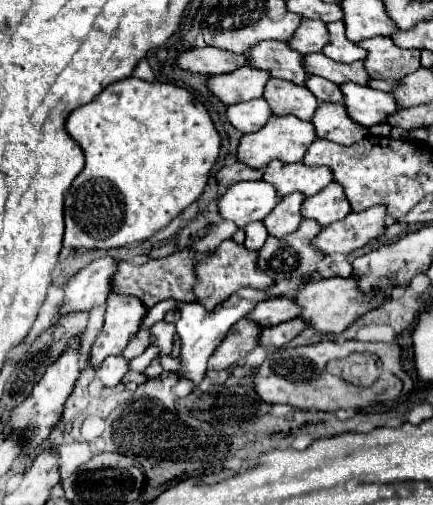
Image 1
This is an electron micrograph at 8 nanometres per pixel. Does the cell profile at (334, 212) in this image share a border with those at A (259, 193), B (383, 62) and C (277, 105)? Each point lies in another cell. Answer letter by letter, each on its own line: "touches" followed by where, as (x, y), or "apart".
A: apart
B: apart
C: apart

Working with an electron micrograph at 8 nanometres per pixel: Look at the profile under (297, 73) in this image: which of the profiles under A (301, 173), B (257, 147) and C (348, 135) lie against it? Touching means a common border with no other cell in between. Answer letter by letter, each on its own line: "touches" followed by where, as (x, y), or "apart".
A: apart
B: apart
C: apart

